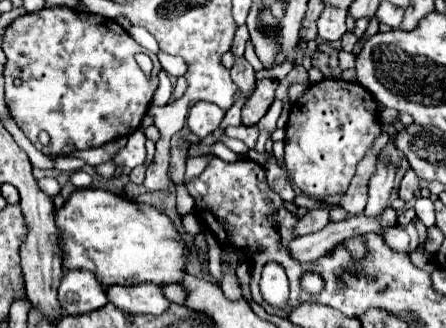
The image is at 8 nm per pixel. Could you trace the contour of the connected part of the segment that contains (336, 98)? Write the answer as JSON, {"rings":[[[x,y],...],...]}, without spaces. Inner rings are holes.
{"rings":[[[321,80],[291,108],[285,138],[285,168],[299,190],[311,198],[345,194],[357,162],[381,134],[375,98],[357,82]]]}

